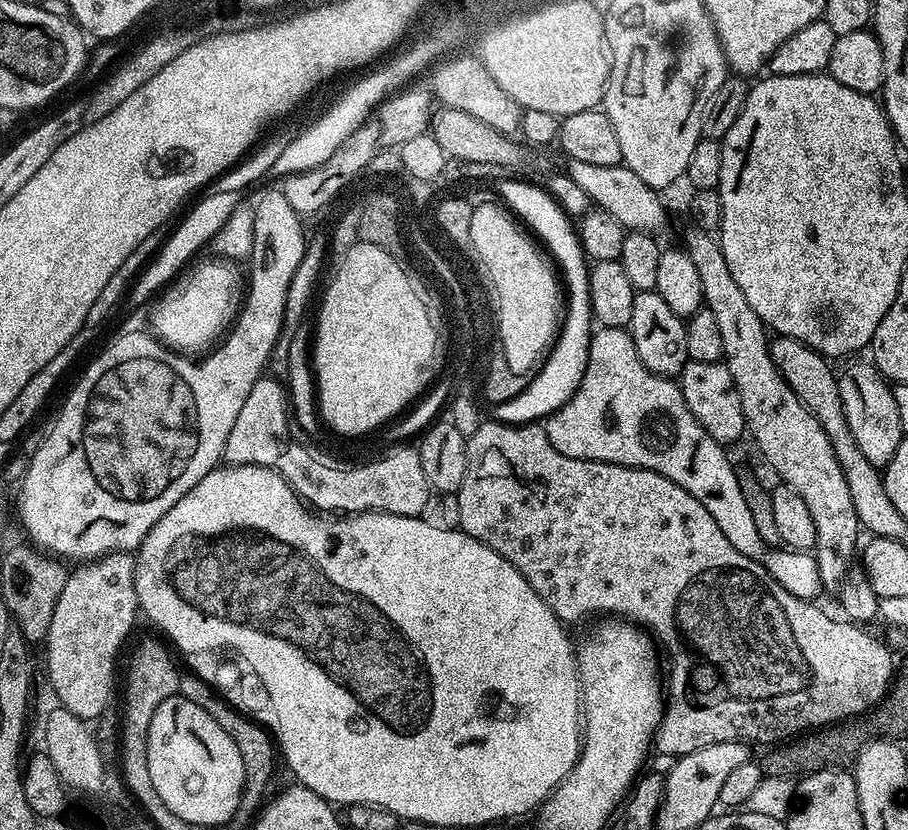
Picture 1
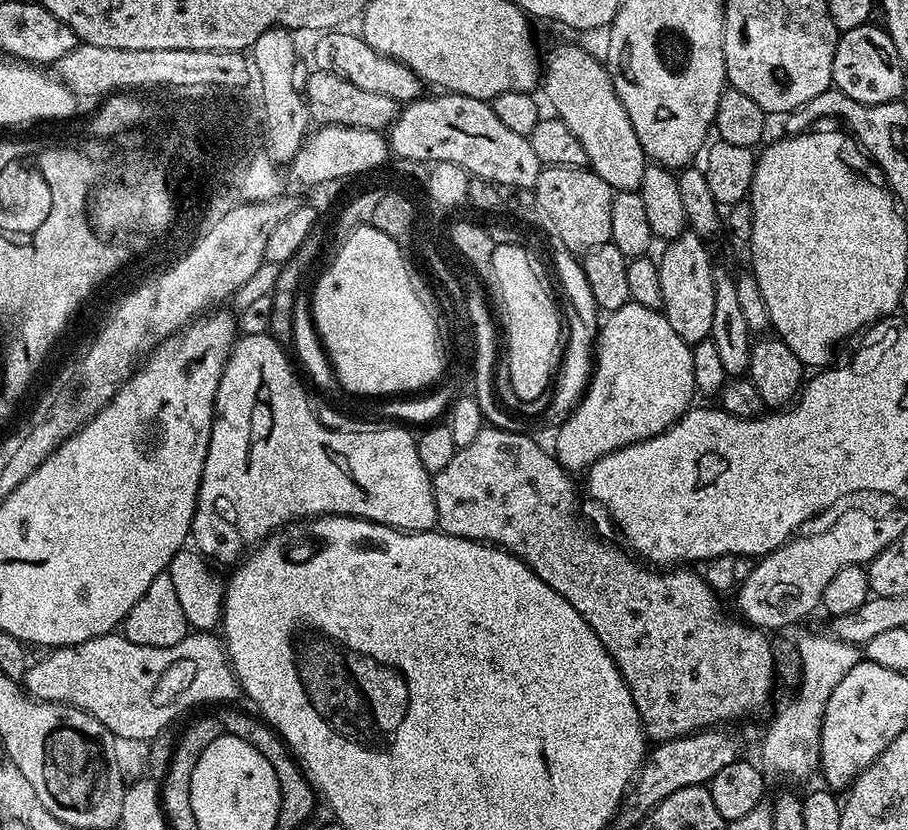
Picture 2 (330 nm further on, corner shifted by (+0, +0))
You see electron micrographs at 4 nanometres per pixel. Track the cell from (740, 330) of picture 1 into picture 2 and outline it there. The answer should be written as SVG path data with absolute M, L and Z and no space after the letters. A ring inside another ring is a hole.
M560 44L552 53L548 60L542 64L542 88L548 95L548 100L552 103L555 115L566 126L570 126L570 131L574 138L582 142L582 150L586 150L588 159L587 167L602 178L616 192L635 192L642 182L642 174L646 167L646 157L642 146L638 142L638 134L634 134L634 126L630 126L630 118L626 114L626 106L618 98L618 94L612 85L612 79L608 77L608 69L603 63L600 64L584 48L579 48L576 44Z

